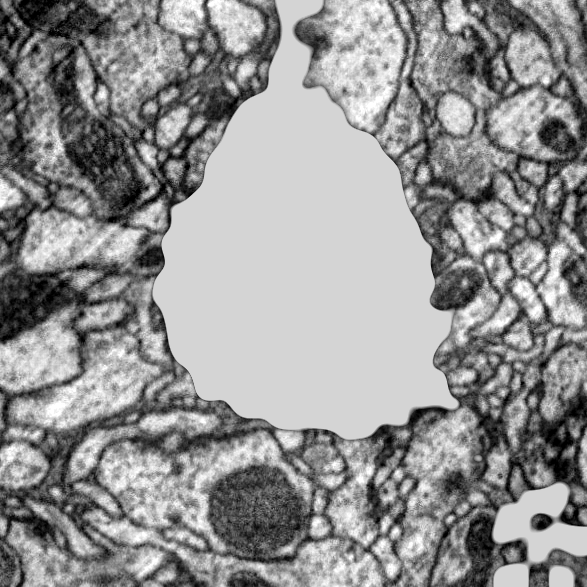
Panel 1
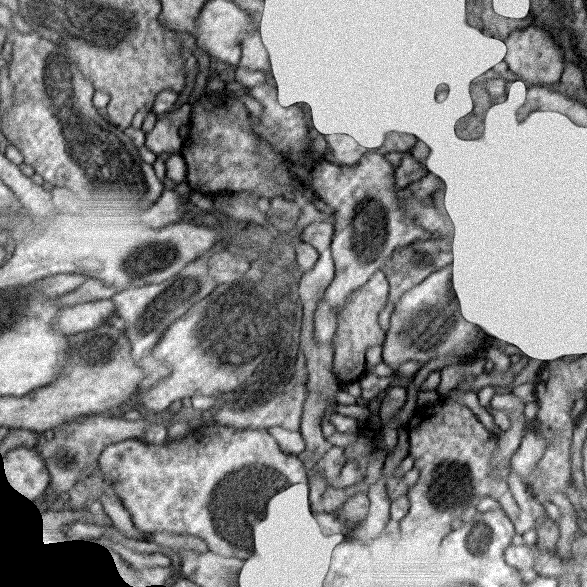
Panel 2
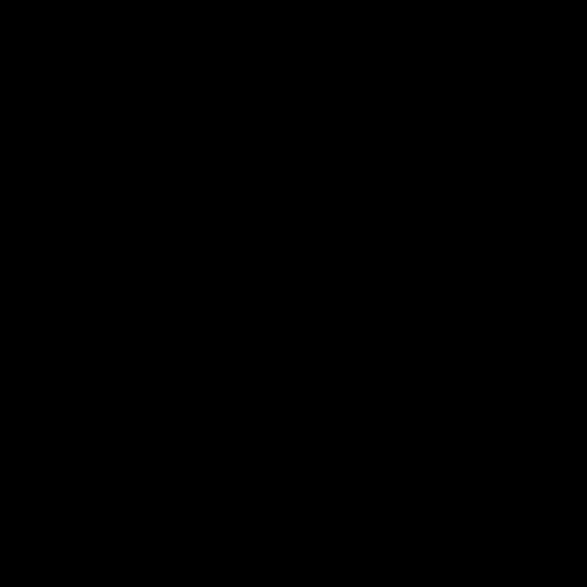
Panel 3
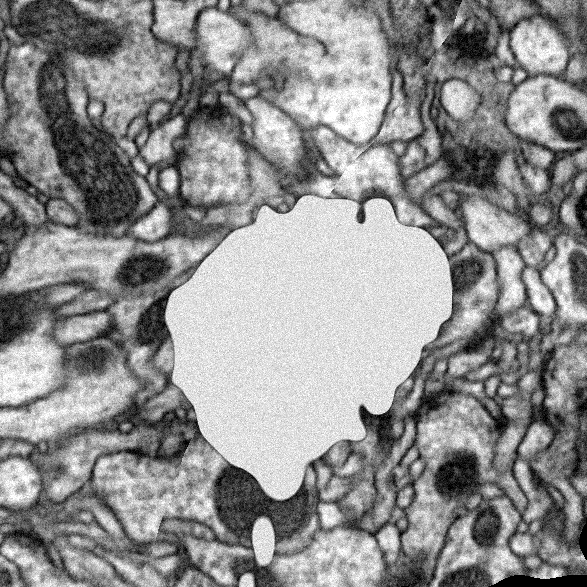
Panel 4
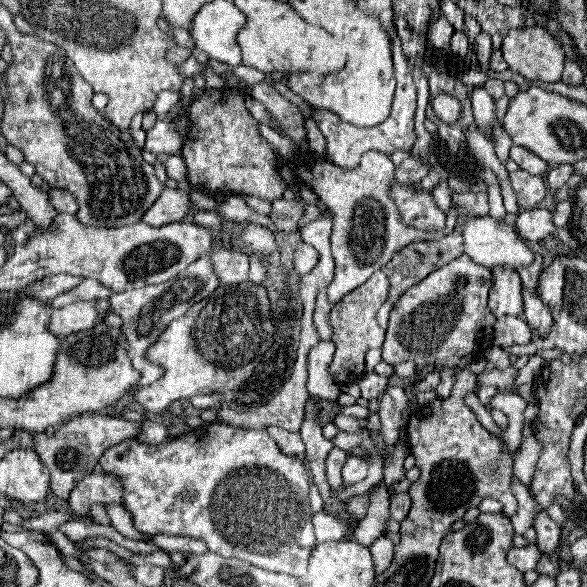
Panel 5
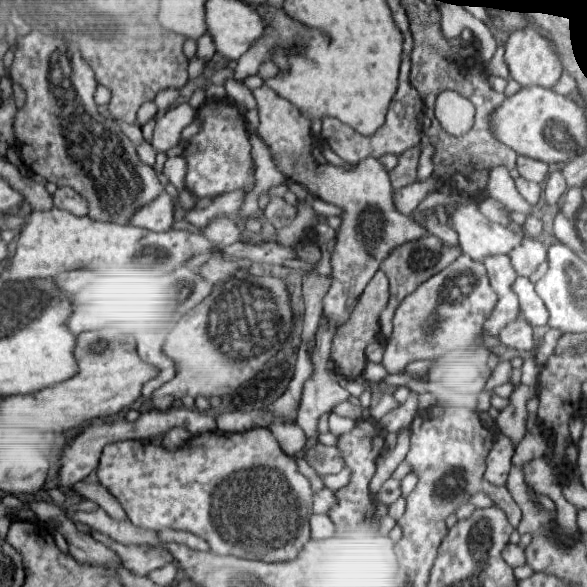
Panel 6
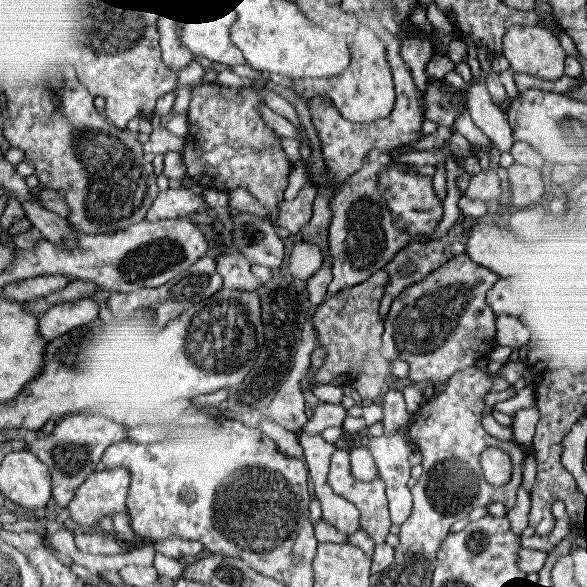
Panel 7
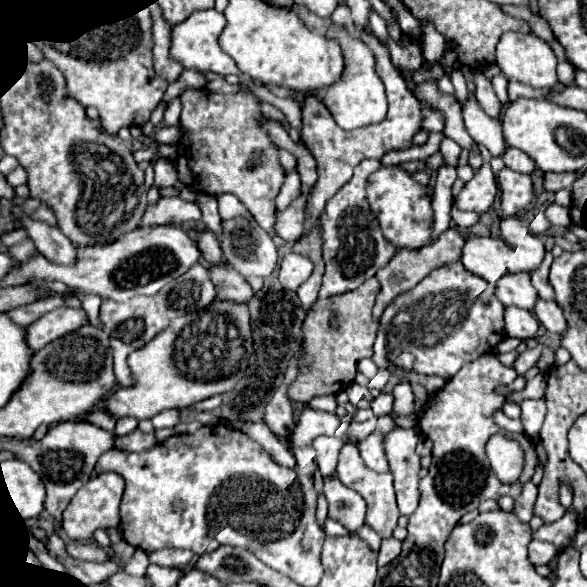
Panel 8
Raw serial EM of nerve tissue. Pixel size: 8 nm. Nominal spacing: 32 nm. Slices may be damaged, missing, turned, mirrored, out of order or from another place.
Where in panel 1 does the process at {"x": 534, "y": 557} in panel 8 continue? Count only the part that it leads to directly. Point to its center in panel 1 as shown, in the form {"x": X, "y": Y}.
{"x": 512, "y": 554}

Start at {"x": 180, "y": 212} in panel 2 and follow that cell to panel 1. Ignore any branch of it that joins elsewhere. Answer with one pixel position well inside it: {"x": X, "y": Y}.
{"x": 156, "y": 216}

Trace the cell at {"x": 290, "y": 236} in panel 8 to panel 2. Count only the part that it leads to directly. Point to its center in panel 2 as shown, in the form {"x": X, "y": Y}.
{"x": 285, "y": 215}

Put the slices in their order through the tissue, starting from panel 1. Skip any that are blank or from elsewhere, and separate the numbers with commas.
1, 6, 4, 2, 5, 7, 8

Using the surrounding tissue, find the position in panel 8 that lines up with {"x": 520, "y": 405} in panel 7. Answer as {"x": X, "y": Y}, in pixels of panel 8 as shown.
{"x": 528, "y": 397}

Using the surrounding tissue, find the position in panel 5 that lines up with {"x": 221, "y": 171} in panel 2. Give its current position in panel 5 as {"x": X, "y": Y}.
{"x": 221, "y": 171}

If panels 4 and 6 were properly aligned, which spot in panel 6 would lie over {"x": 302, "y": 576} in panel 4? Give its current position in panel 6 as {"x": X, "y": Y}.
{"x": 296, "y": 586}

